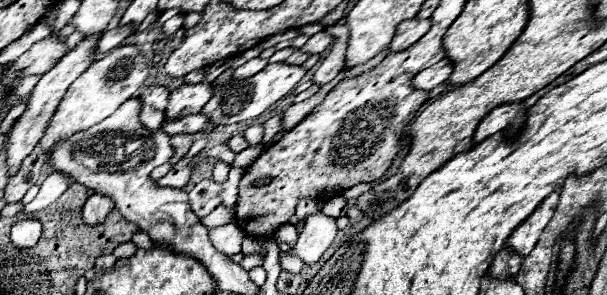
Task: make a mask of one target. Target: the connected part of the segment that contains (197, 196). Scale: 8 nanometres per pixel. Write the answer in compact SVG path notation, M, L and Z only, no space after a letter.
M231 168L226 184L216 184L214 180L198 182L190 192L190 206L198 218L204 218L220 204L232 208L238 201L238 184L244 173L242 168Z

